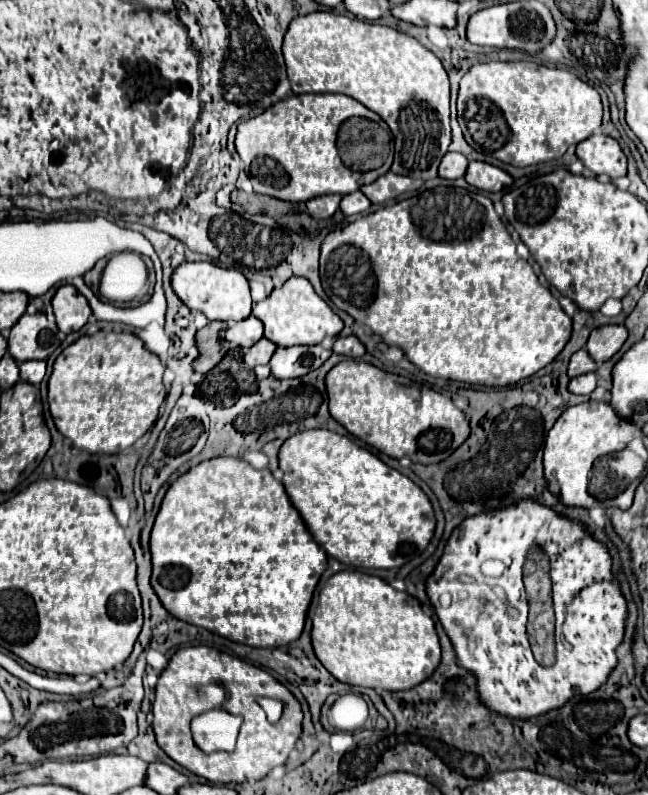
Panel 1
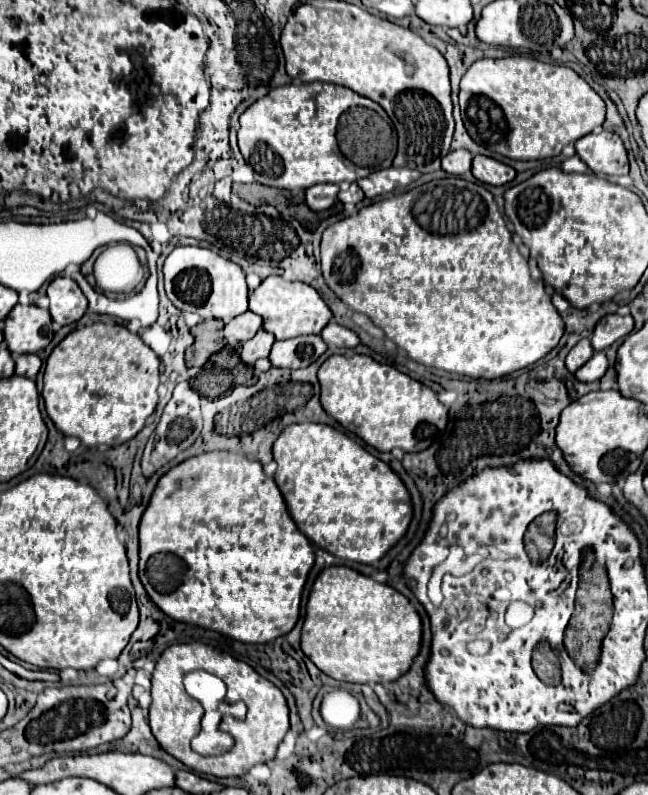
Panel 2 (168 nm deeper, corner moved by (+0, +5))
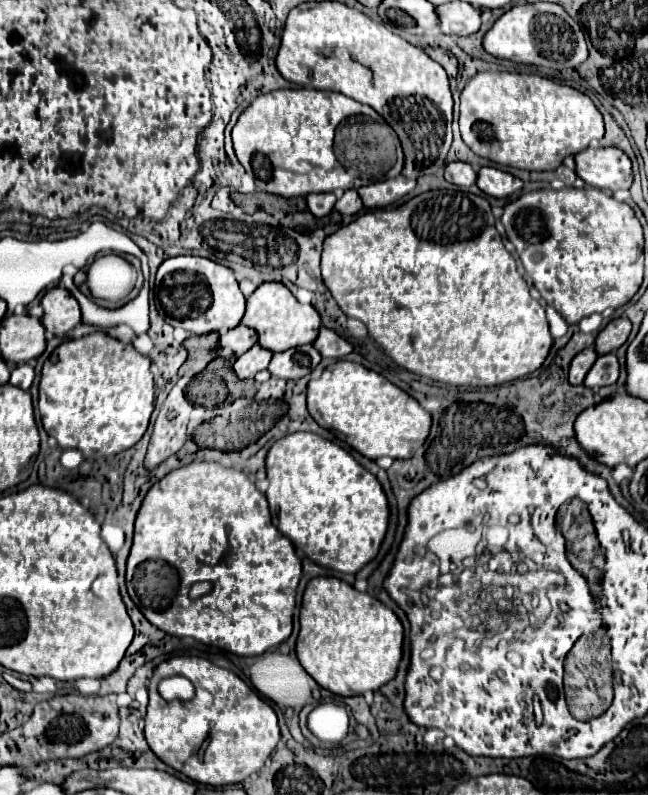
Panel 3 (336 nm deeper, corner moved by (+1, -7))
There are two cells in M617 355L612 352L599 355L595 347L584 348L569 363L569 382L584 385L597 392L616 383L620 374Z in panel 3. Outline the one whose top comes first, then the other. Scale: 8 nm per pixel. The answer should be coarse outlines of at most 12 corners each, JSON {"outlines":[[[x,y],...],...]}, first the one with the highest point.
{"outlines":[[[595,347],[578,352],[569,363],[569,382],[583,385],[598,356]],[[614,352],[599,355],[583,385],[597,392],[616,383],[620,364]]]}

